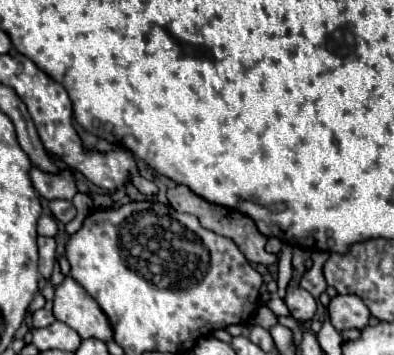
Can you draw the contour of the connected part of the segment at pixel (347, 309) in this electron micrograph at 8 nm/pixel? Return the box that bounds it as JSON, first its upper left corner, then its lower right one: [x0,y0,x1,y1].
[327,295,369,333]

